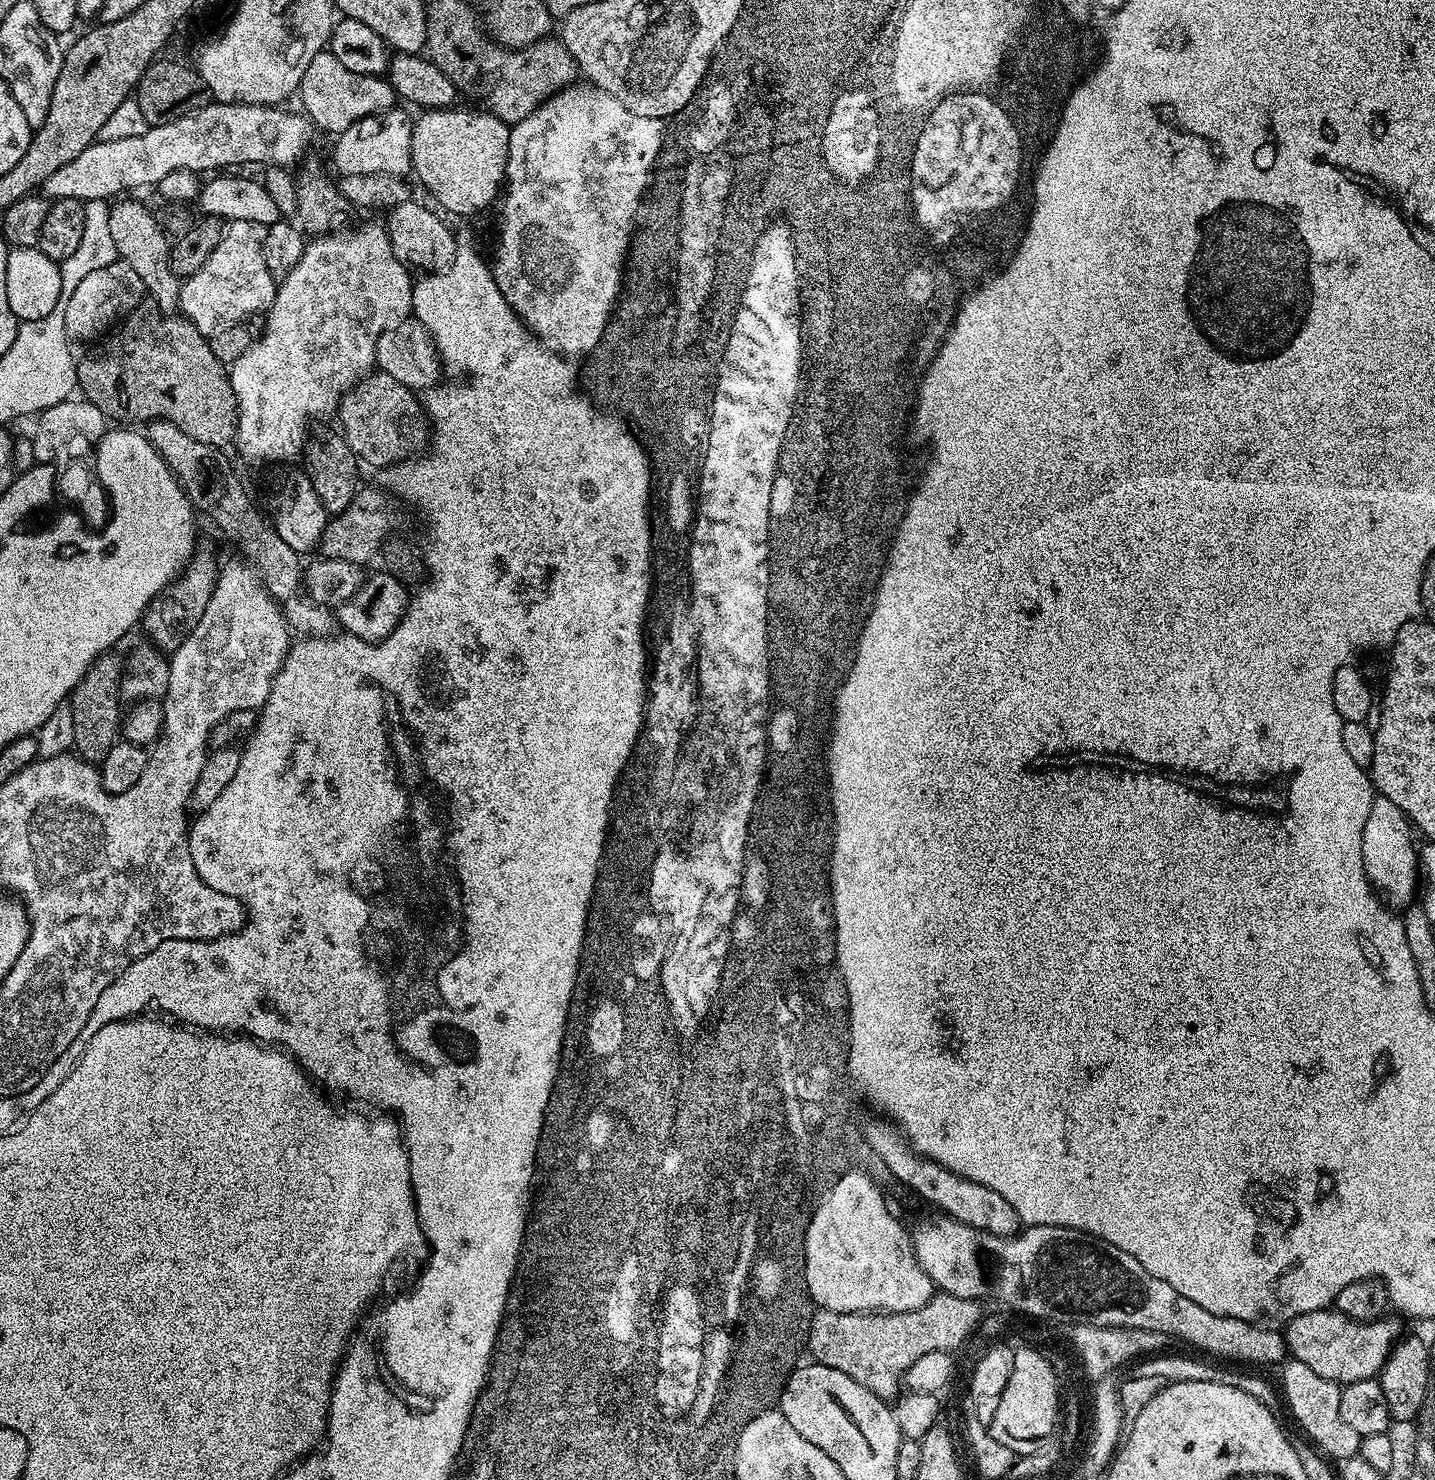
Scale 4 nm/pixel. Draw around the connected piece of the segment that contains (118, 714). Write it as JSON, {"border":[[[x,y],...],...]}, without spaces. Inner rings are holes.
{"border":[[[115,651],[104,652],[89,666],[88,672],[78,682],[70,697],[70,707],[74,724],[74,752],[81,760],[96,766],[106,758],[110,748],[118,741],[118,733],[122,728],[122,693],[120,691],[120,677],[124,674],[124,660],[115,656]]]}

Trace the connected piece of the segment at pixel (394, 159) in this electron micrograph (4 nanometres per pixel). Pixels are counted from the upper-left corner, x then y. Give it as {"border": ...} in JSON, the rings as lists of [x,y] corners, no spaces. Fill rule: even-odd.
{"border":[[[393,106],[384,112],[356,120],[348,129],[335,137],[336,149],[332,152],[332,160],[336,163],[337,173],[346,175],[386,175],[407,177],[412,172],[412,126],[413,117],[403,112],[400,106]]]}

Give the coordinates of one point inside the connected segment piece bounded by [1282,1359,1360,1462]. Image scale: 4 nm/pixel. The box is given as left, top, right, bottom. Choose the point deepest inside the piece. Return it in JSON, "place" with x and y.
{"place":[1314,1401]}

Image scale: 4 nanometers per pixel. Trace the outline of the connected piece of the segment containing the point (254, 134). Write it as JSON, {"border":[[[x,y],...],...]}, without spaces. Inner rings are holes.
{"border":[[[211,101],[166,123],[151,125],[142,135],[116,142],[94,141],[77,158],[51,174],[45,180],[42,192],[52,200],[107,201],[112,194],[124,190],[153,187],[164,176],[180,169],[210,174],[252,162],[292,166],[307,155],[312,132],[314,126],[306,116],[288,112],[286,108]]]}

